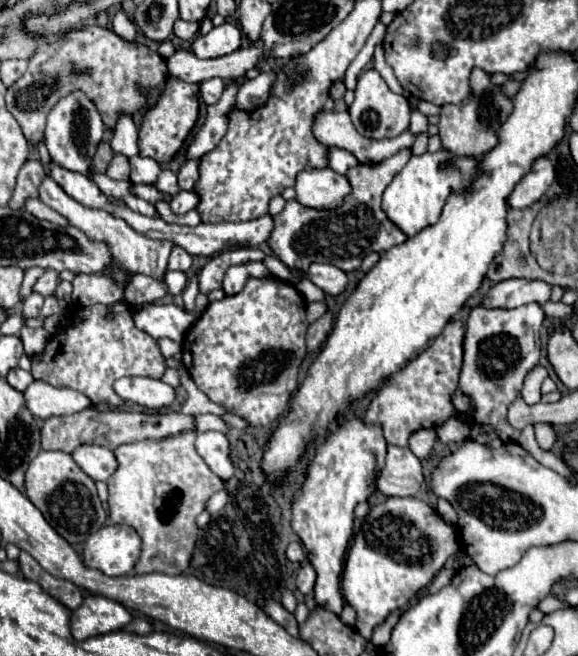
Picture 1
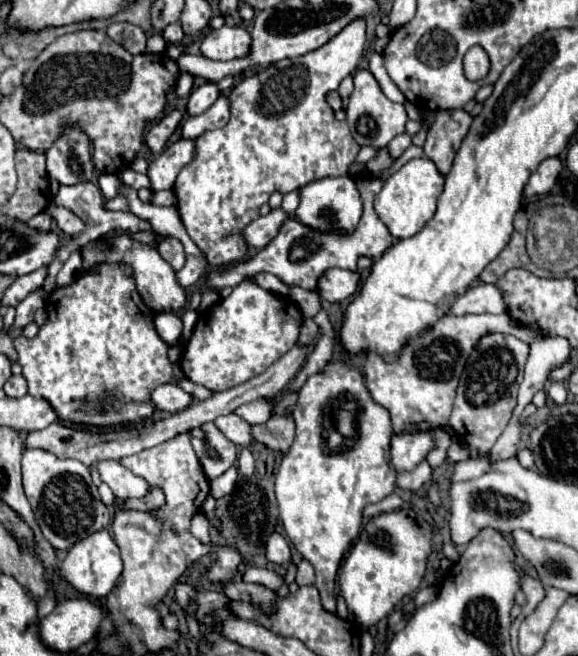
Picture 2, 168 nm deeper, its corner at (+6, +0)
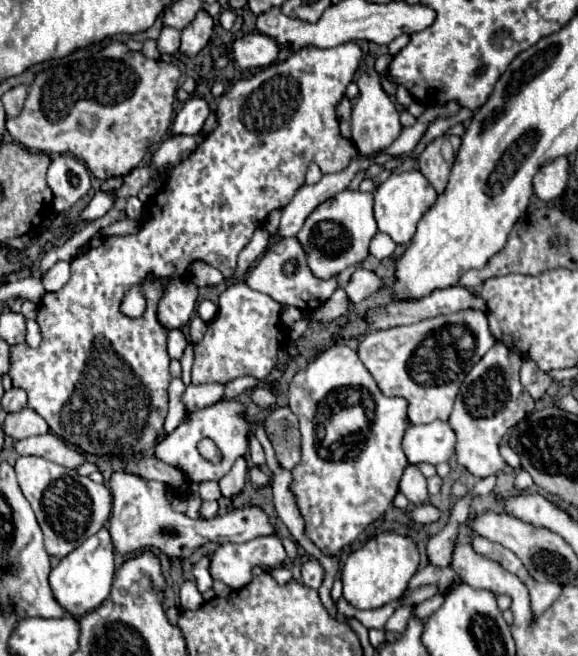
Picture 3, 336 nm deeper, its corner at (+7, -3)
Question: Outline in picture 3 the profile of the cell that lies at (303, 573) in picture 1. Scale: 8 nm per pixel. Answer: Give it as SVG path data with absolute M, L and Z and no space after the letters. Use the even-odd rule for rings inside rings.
M310 559L302 565L302 583L304 585L318 589L322 583L322 575L324 575L324 569L320 567L320 563L316 559Z

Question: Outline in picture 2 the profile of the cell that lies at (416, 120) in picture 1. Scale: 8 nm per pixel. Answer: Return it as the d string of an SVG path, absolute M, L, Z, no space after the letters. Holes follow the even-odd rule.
M405 132L401 136L395 136L387 148L389 148L389 152L391 152L393 158L399 158L409 146L411 146L411 136Z

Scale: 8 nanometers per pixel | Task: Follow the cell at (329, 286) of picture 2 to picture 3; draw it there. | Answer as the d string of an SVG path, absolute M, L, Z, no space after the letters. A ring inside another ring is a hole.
M358 267L352 273L352 279L344 289L346 289L352 303L360 303L360 301L368 299L370 295L374 295L380 287L382 287L382 279L374 271Z

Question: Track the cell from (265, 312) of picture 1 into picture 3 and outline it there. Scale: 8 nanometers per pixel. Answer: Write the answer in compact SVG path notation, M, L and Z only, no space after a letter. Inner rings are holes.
M238 281L220 295L218 315L212 323L208 323L208 331L206 331L204 339L194 349L196 359L194 359L194 367L192 367L192 383L196 383L196 385L230 383L232 379L242 377L242 375L252 375L254 379L266 379L276 365L278 347L284 345L286 339L288 339L286 329L280 323L280 305L272 297L250 289L244 281Z

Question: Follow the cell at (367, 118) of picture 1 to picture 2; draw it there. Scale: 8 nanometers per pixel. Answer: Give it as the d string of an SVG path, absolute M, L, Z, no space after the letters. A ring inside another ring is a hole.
M357 70L353 74L355 80L355 88L353 94L347 102L347 124L351 130L351 136L355 138L355 142L359 146L373 146L373 148L385 148L397 134L405 132L405 124L407 124L407 112L403 108L403 104L395 104L391 102L379 88L377 80L373 78L373 74L369 70Z

